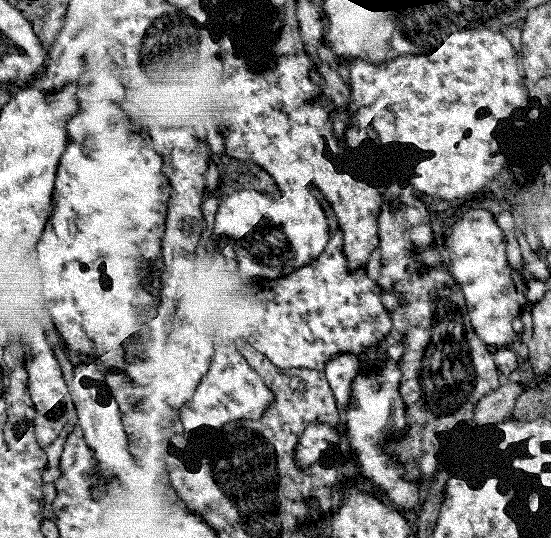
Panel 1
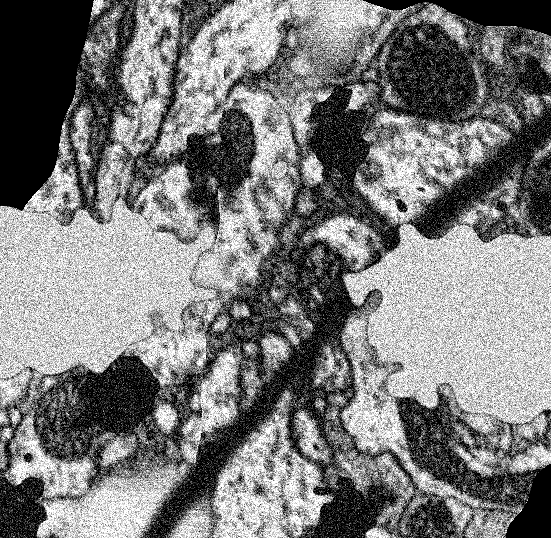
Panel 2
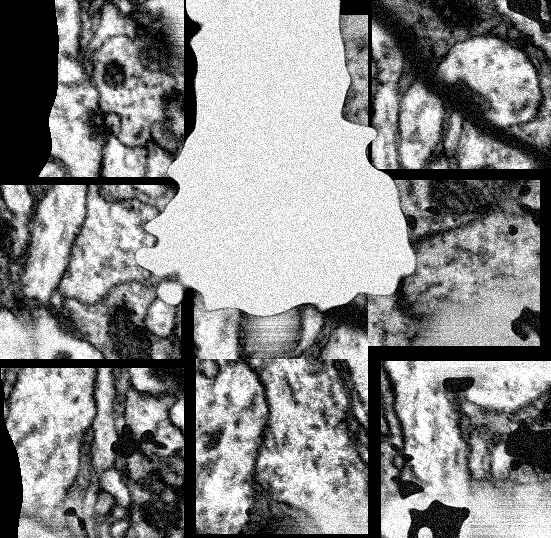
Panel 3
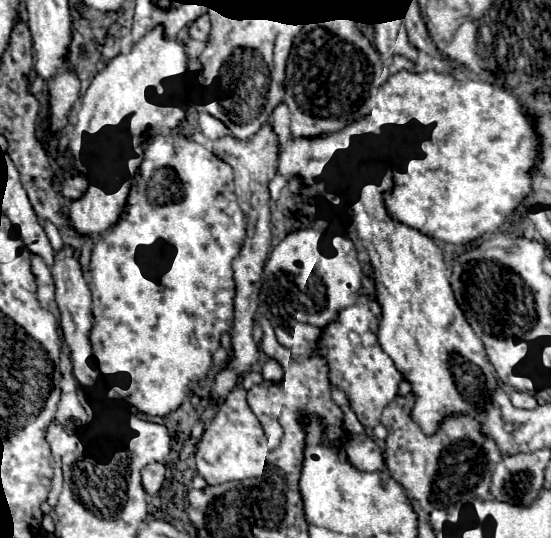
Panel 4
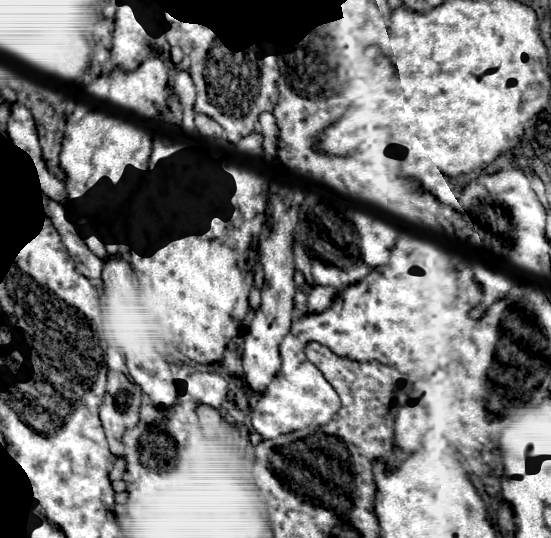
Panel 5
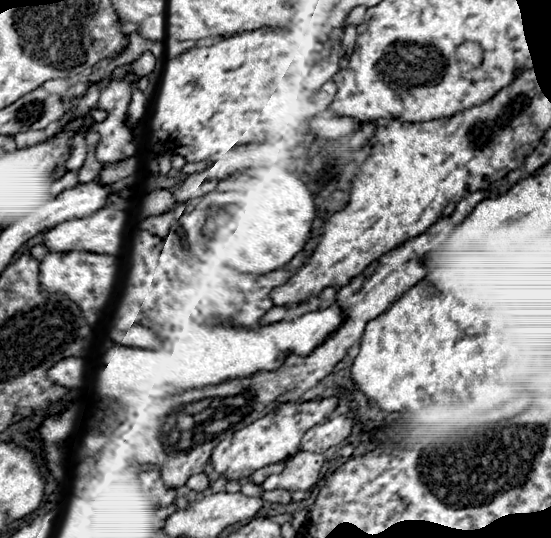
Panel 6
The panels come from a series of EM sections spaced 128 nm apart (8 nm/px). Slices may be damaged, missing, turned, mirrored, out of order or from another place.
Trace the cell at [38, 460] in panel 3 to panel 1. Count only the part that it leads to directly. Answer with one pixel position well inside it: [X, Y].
[8, 195]

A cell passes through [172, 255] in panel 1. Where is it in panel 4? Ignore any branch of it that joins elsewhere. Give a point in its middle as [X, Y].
[255, 166]

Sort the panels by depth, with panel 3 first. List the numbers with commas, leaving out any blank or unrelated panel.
3, 6, 1, 5, 4, 2

